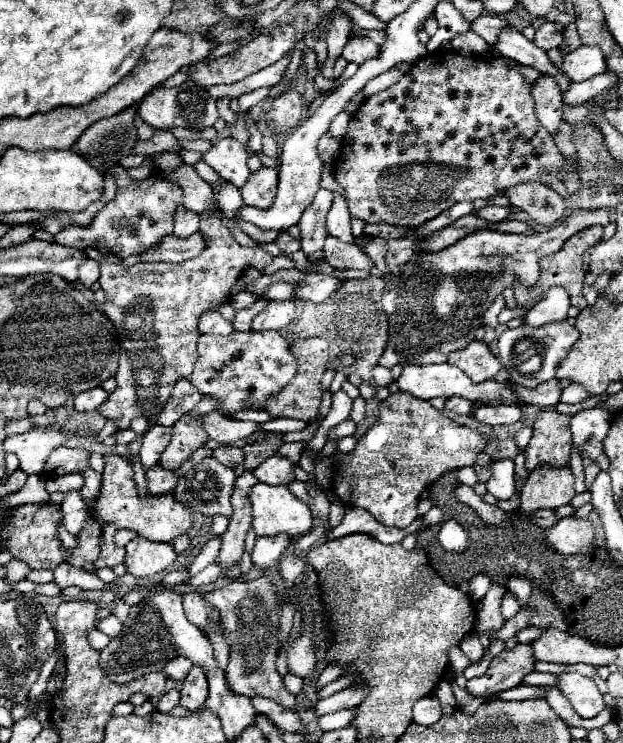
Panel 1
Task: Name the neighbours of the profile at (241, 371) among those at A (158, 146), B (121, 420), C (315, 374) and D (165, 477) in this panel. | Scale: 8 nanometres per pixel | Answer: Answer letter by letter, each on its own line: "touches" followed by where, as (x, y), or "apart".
A: apart
B: touches (197, 354)
C: touches (291, 381)
D: apart

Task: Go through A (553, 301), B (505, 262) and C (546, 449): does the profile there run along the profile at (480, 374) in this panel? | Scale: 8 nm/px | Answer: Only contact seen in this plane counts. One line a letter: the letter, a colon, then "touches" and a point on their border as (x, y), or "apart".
A: apart
B: touches (459, 349)
C: apart

